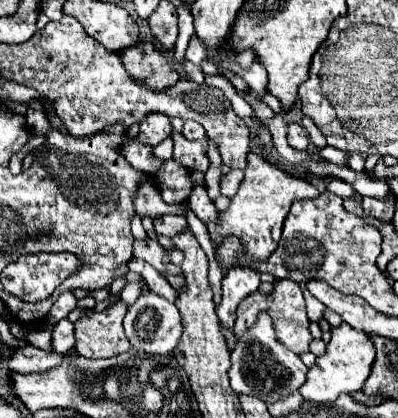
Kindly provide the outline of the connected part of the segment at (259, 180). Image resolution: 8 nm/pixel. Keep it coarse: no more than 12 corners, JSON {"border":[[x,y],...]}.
{"border":[[250,154],[240,190],[208,224],[210,242],[238,236],[252,268],[278,246],[292,202],[320,192]]}

